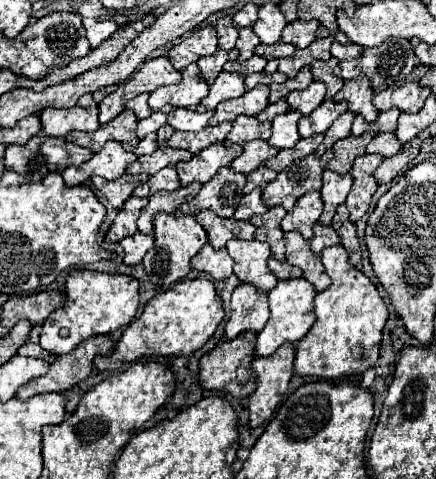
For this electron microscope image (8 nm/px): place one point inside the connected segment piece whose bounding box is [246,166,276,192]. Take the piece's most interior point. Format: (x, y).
(259, 179)

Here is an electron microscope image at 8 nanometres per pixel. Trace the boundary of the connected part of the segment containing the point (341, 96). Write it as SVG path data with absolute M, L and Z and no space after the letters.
M358 76L354 80L344 82L342 90L334 96L336 102L346 100L348 102L348 110L354 114L360 114L366 122L374 122L378 118L376 108L372 106L372 88L366 76Z

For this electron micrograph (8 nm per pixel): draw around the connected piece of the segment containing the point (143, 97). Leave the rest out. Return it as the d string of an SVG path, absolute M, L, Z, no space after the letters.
M138 94L136 98L128 100L128 102L126 102L126 108L132 110L138 120L148 118L148 116L152 114L152 110L150 110L150 106L148 106L148 94Z

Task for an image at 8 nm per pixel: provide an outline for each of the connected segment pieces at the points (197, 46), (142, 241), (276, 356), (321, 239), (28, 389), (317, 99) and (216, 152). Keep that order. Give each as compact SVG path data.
M200 26L178 44L174 44L168 52L168 60L176 70L184 70L188 64L196 62L202 56L212 56L218 50L216 30L214 26Z
M136 232L134 236L126 236L120 240L120 246L124 248L126 256L124 256L124 264L128 266L134 266L138 262L142 262L144 254L152 248L154 244L154 238L148 236L148 234L142 234L142 232Z
M284 344L268 358L256 358L252 362L252 372L258 378L256 390L248 398L248 412L250 412L250 428L260 426L266 422L282 396L286 394L288 382L292 378L292 362L294 362L294 346Z
M314 224L314 238L310 240L310 246L312 246L312 252L318 256L324 248L328 246L336 246L340 244L340 238L336 236L334 228L332 226L322 226L322 224Z
M94 336L84 340L76 350L58 356L52 364L48 374L38 376L24 384L16 398L28 400L30 396L44 394L44 392L64 392L78 382L86 380L92 372L92 360L96 354L112 354L114 342L108 336Z
M312 82L304 90L292 90L286 102L292 110L300 112L302 116L308 116L318 104L324 102L324 94L326 94L326 86L322 82Z
M212 144L208 148L204 148L200 154L192 156L190 162L180 162L176 164L178 176L182 186L188 186L190 182L200 182L206 184L208 180L212 180L212 176L222 168L222 166L230 166L232 160L238 156L236 146L226 148L224 144Z

